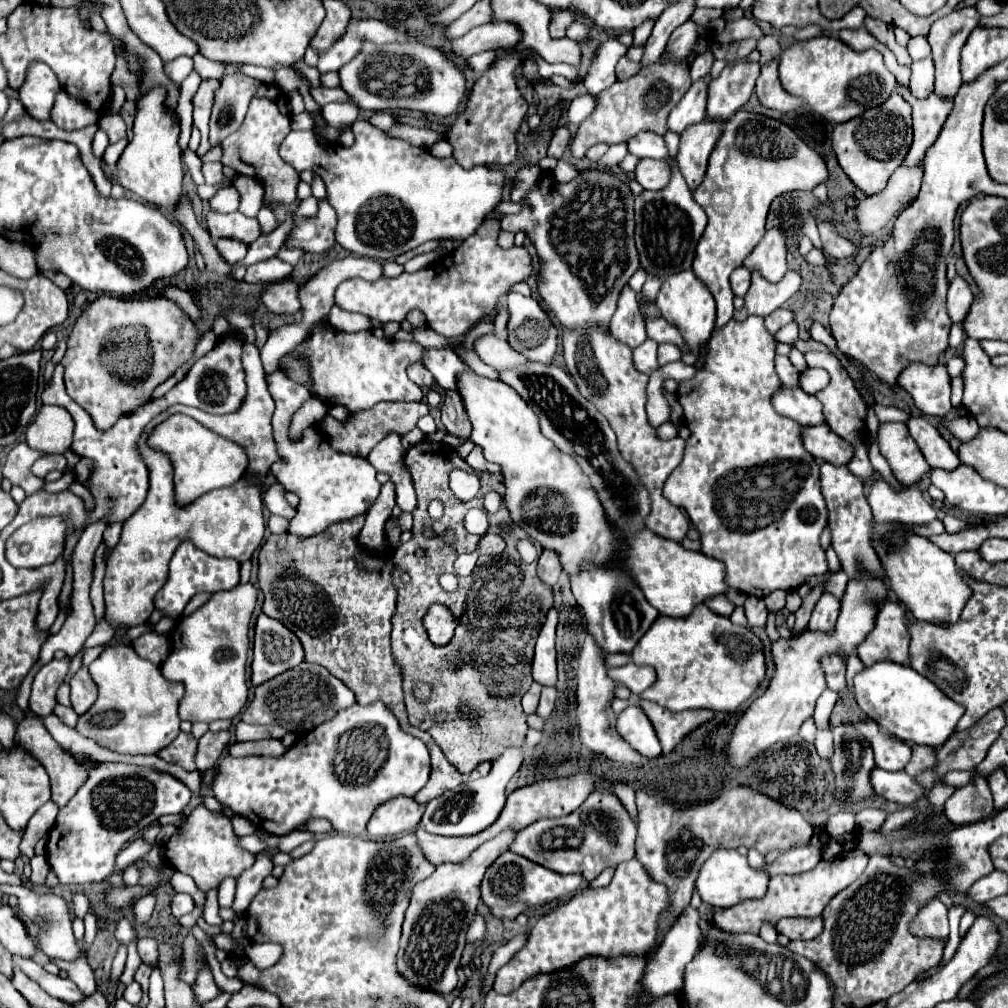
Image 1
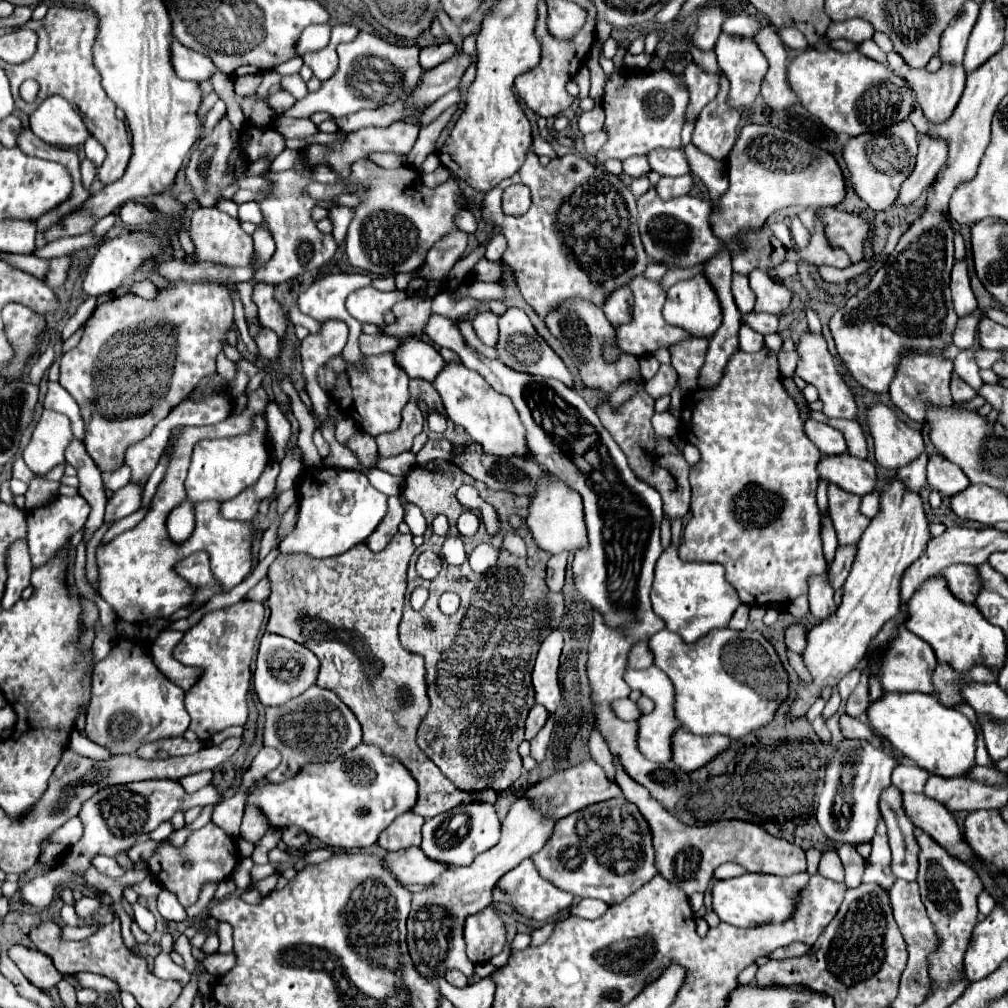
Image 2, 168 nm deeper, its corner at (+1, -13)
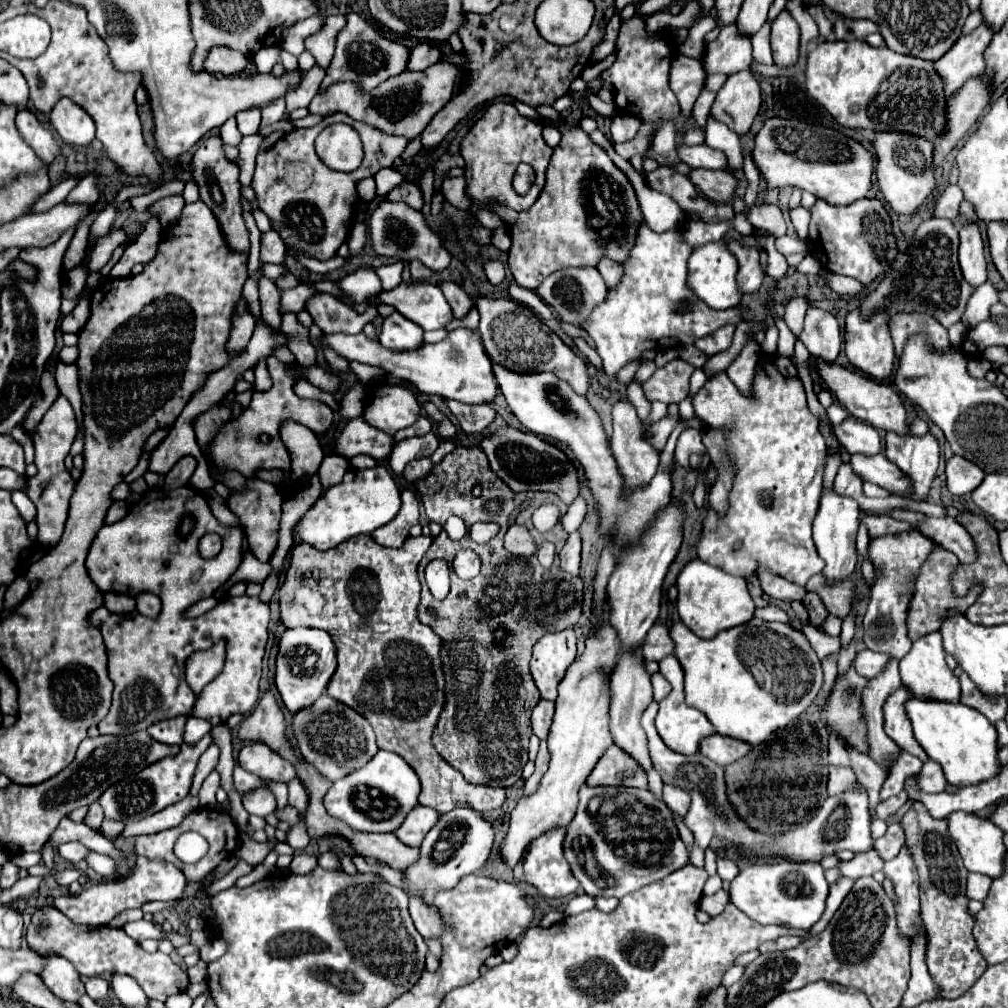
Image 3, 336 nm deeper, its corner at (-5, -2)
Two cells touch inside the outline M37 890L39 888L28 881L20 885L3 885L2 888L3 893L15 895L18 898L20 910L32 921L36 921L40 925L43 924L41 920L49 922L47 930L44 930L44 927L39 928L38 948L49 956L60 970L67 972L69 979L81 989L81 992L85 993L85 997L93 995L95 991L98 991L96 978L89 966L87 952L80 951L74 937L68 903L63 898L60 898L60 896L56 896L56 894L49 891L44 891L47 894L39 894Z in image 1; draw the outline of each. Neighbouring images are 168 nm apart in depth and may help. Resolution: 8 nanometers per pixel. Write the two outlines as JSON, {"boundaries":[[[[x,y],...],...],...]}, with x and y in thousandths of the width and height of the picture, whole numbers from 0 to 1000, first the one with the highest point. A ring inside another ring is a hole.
{"boundaries":[[[[28,874],[20,878],[3,878],[2,885],[8,888],[15,888],[18,891],[20,903],[27,910],[36,914],[38,917],[43,917],[41,913],[49,915],[49,921],[44,923],[44,920],[39,921],[38,925],[38,940],[42,942],[51,952],[58,951],[67,954],[77,952],[81,948],[76,938],[75,931],[71,922],[71,913],[68,907],[68,898],[63,891],[56,889],[49,884],[44,884],[47,887],[39,887],[39,881],[32,878]]],[[[83,943],[81,948],[72,954],[58,951],[53,953],[60,962],[66,964],[68,971],[80,981],[80,984],[84,985],[84,989],[92,987],[94,983],[97,983],[95,970],[87,955],[86,944]]]]}

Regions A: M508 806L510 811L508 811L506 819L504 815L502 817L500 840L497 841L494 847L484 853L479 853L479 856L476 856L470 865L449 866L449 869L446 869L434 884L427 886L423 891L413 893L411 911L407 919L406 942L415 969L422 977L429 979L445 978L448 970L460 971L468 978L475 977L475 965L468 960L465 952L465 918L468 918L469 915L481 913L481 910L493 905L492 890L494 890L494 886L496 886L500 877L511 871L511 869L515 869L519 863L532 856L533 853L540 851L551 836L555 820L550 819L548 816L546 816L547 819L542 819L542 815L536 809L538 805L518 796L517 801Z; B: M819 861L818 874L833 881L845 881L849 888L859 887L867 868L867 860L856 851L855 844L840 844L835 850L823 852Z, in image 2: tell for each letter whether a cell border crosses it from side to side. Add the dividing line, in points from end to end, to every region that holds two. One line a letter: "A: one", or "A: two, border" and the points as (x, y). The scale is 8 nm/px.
A: one
B: two, border (836, 849), (842, 864), (845, 880)

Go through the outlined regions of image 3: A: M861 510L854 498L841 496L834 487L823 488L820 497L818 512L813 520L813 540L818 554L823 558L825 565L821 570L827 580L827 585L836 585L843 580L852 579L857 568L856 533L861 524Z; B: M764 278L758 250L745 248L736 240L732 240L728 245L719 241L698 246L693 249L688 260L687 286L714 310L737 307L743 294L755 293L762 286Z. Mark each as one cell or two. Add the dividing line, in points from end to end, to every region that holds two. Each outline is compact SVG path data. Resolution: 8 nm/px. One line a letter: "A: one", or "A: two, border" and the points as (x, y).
A: one
B: two, border (727, 245), (727, 249), (734, 256), (738, 264), (736, 282), (738, 289), (743, 293)

